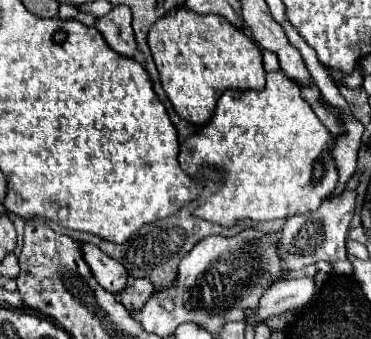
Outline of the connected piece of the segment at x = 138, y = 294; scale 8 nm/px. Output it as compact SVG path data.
M135 278L131 286L127 286L123 292L121 292L121 302L127 310L131 308L141 308L147 298L155 292L155 286L149 278Z

